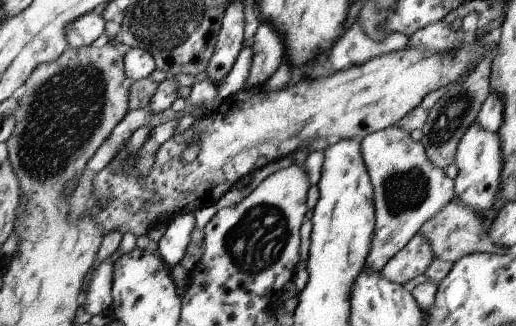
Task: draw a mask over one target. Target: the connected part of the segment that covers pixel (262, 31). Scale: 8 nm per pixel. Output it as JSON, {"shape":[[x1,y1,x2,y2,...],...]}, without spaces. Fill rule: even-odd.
{"shape":[[261,22,258,26,250,47,253,56,245,89,265,84,285,61,284,42,280,34,267,23]]}

